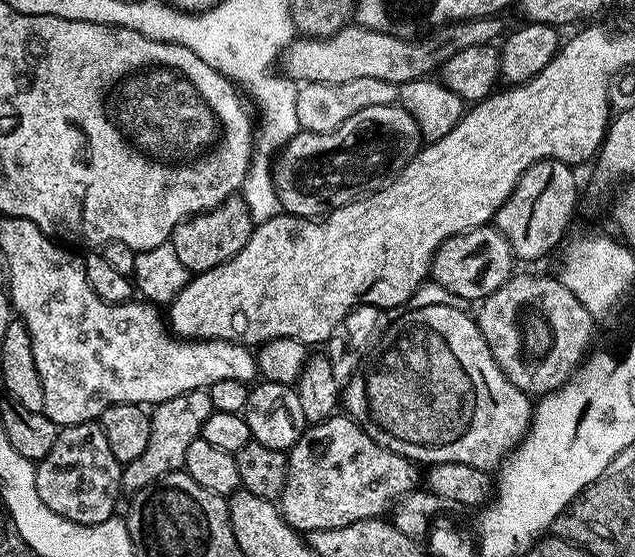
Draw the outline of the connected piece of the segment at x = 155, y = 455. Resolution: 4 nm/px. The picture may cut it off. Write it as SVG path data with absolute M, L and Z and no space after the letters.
M207 390L182 393L178 397L170 397L170 401L155 404L150 411L150 442L146 450L139 457L134 457L134 461L123 464L123 490L128 493L141 491L146 489L146 485L181 470L186 461L186 449L190 449L190 441L200 438L202 425L206 425L206 417L212 413Z

